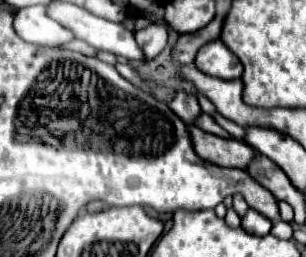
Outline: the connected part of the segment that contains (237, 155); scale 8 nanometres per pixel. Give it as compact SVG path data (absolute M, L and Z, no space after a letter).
M190 125L190 137L194 139L194 149L198 151L198 155L218 167L246 169L250 159L254 159L254 151L242 141L216 137L194 125Z

